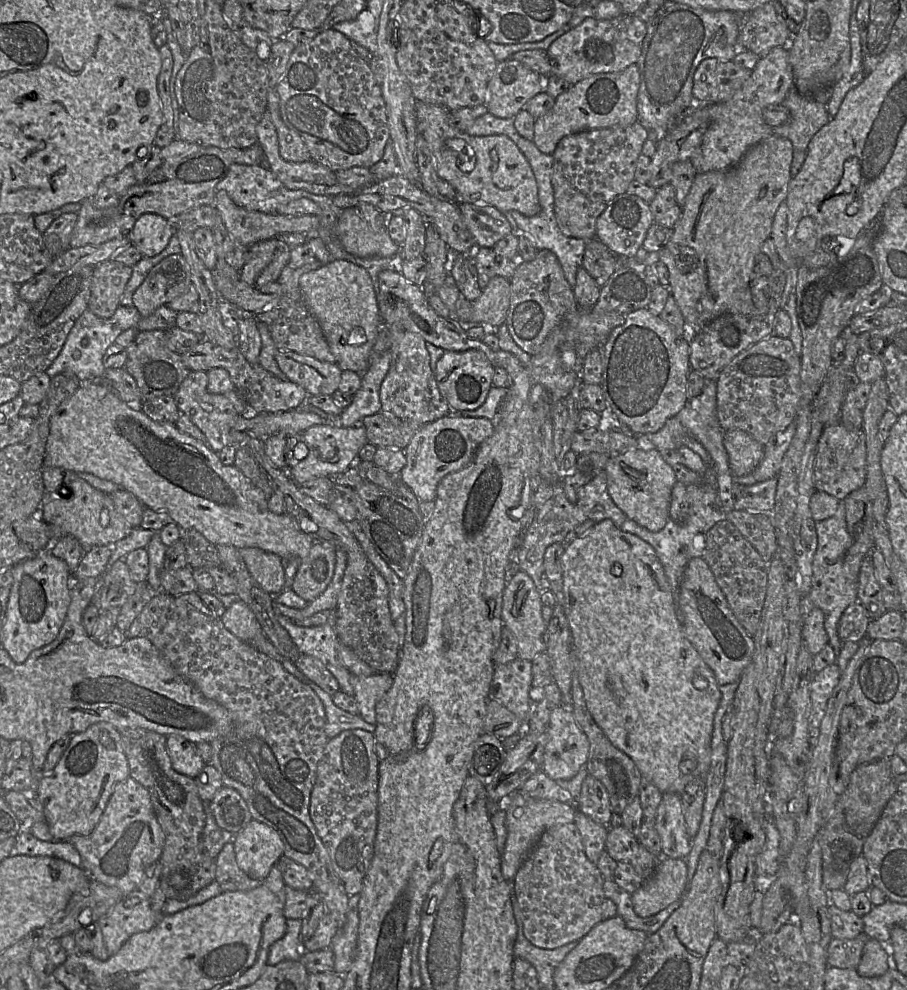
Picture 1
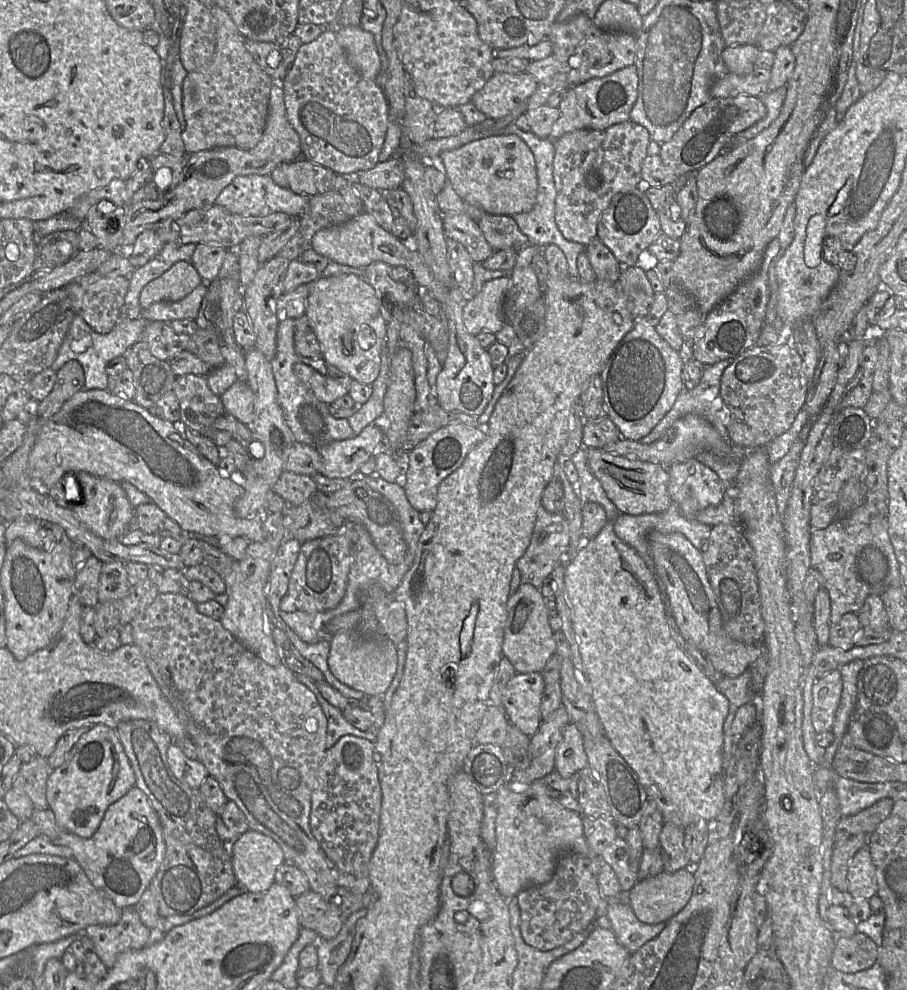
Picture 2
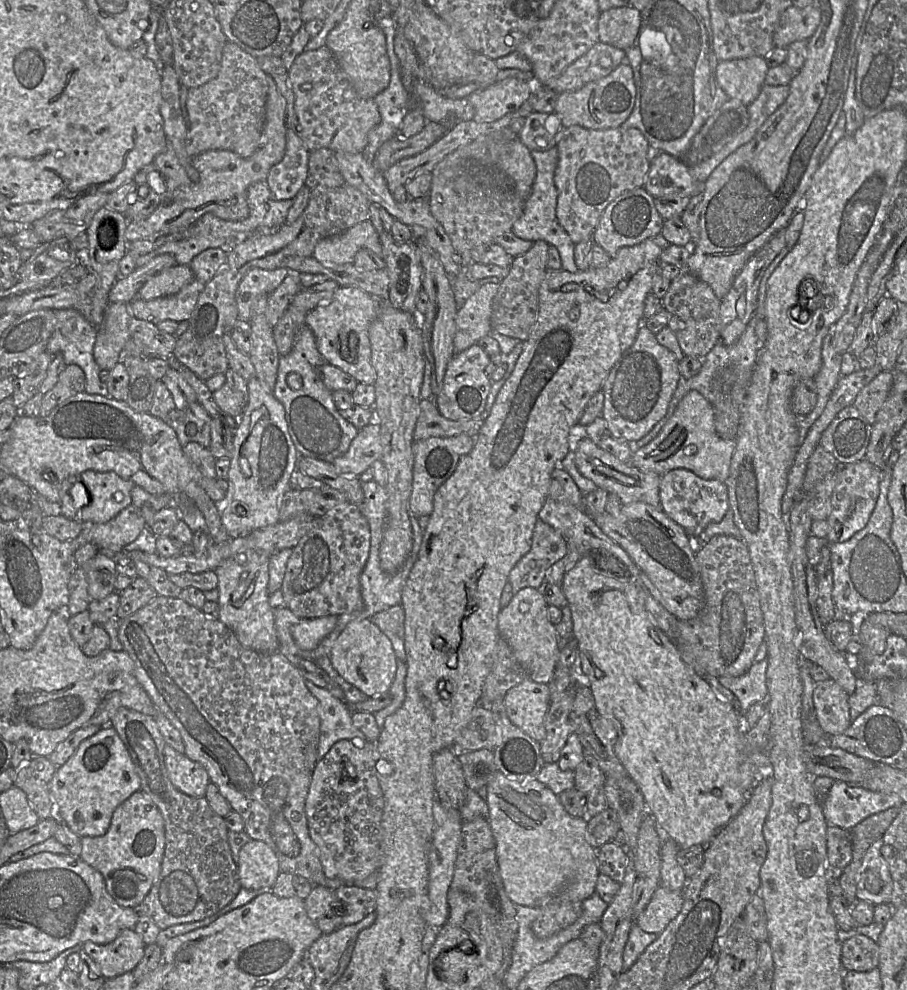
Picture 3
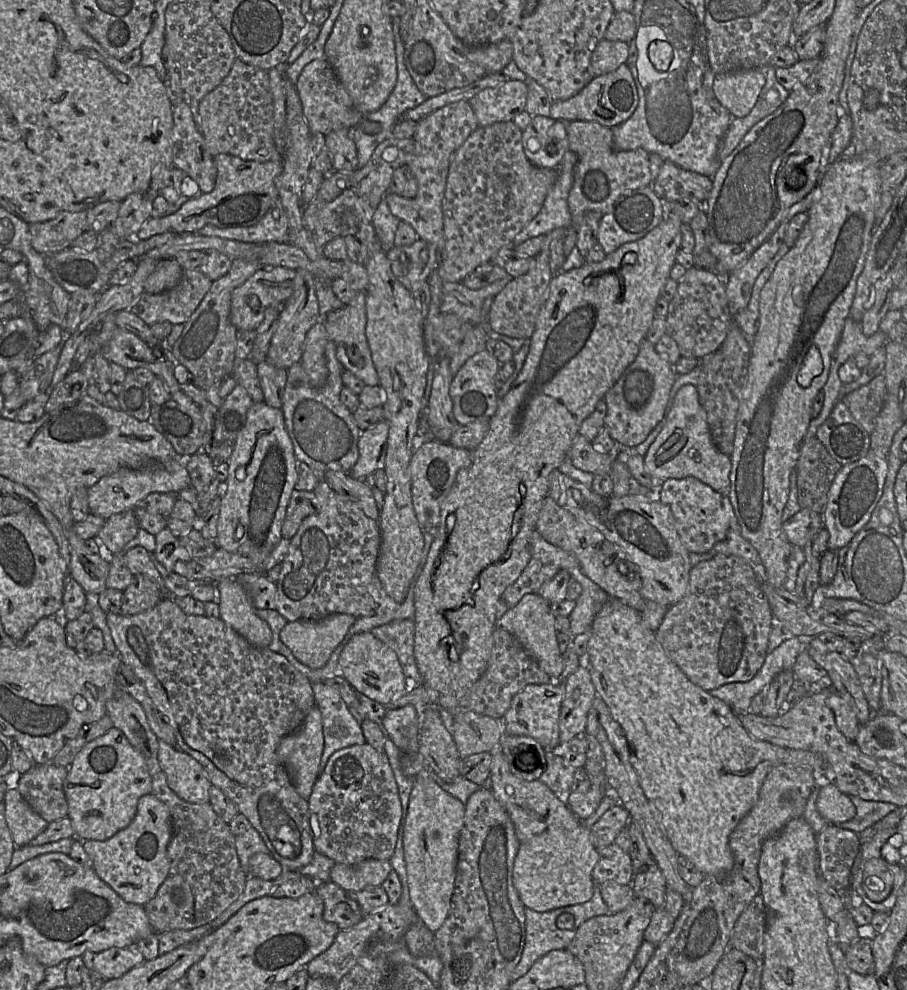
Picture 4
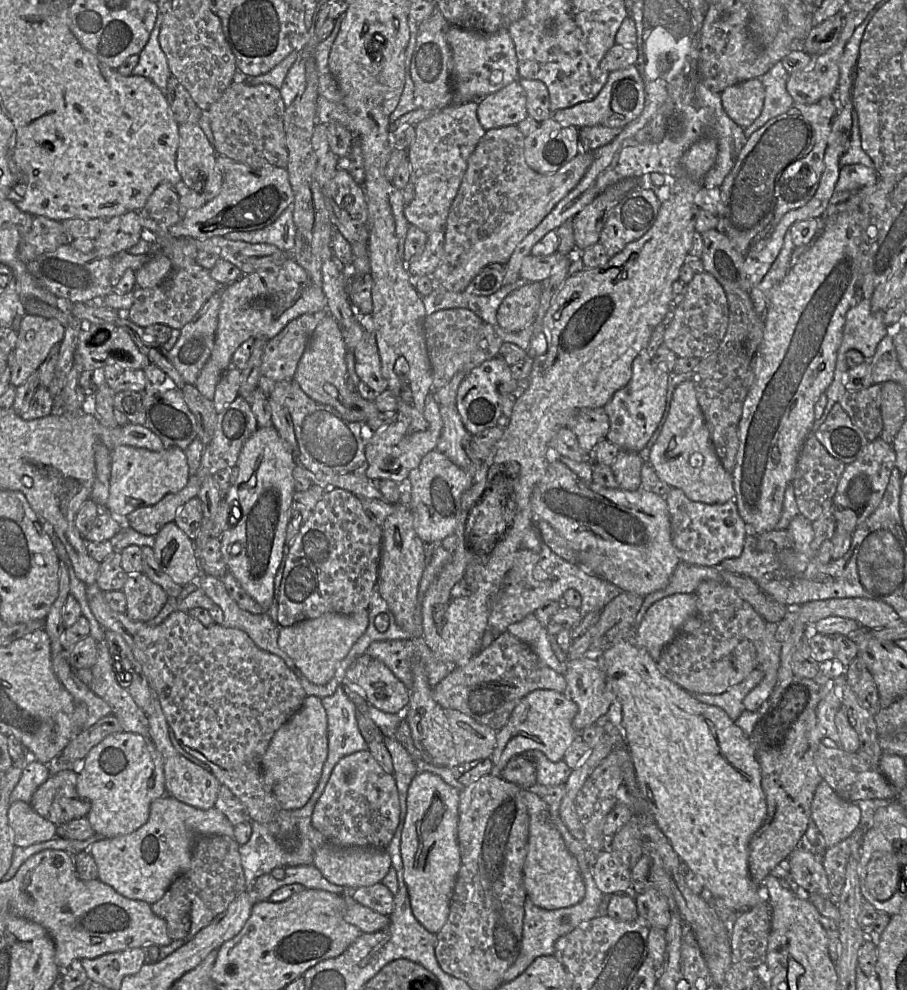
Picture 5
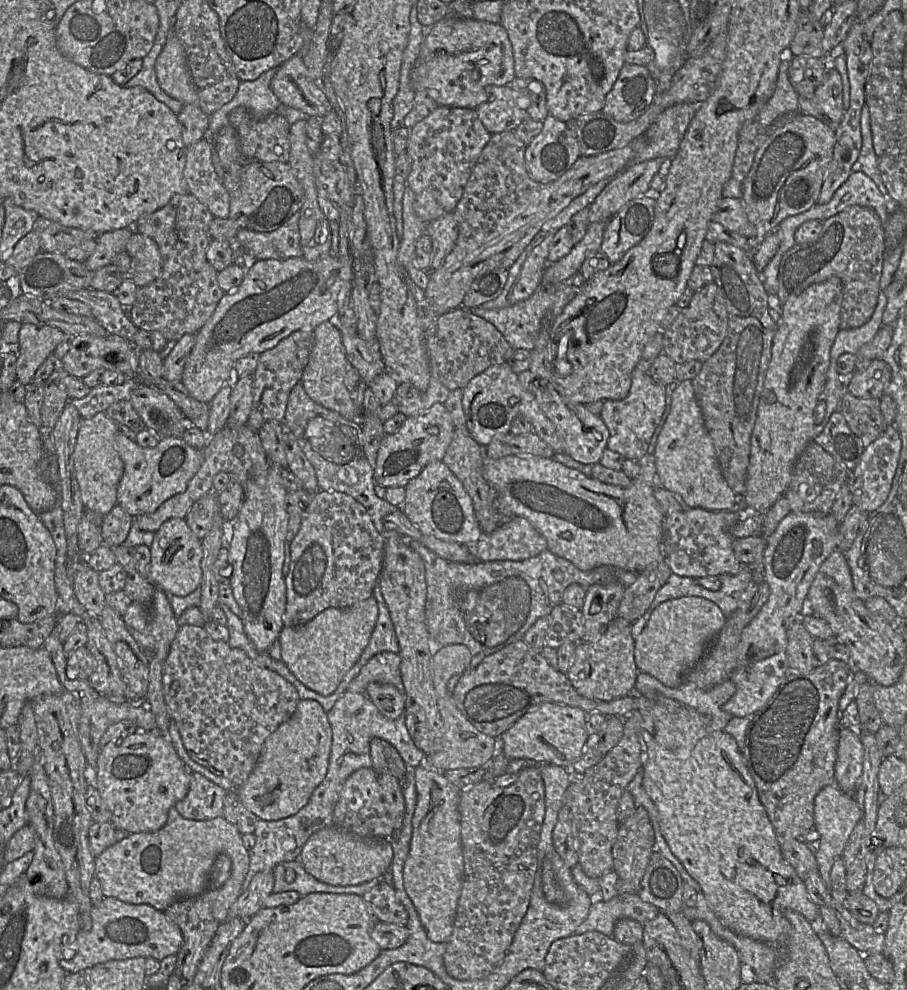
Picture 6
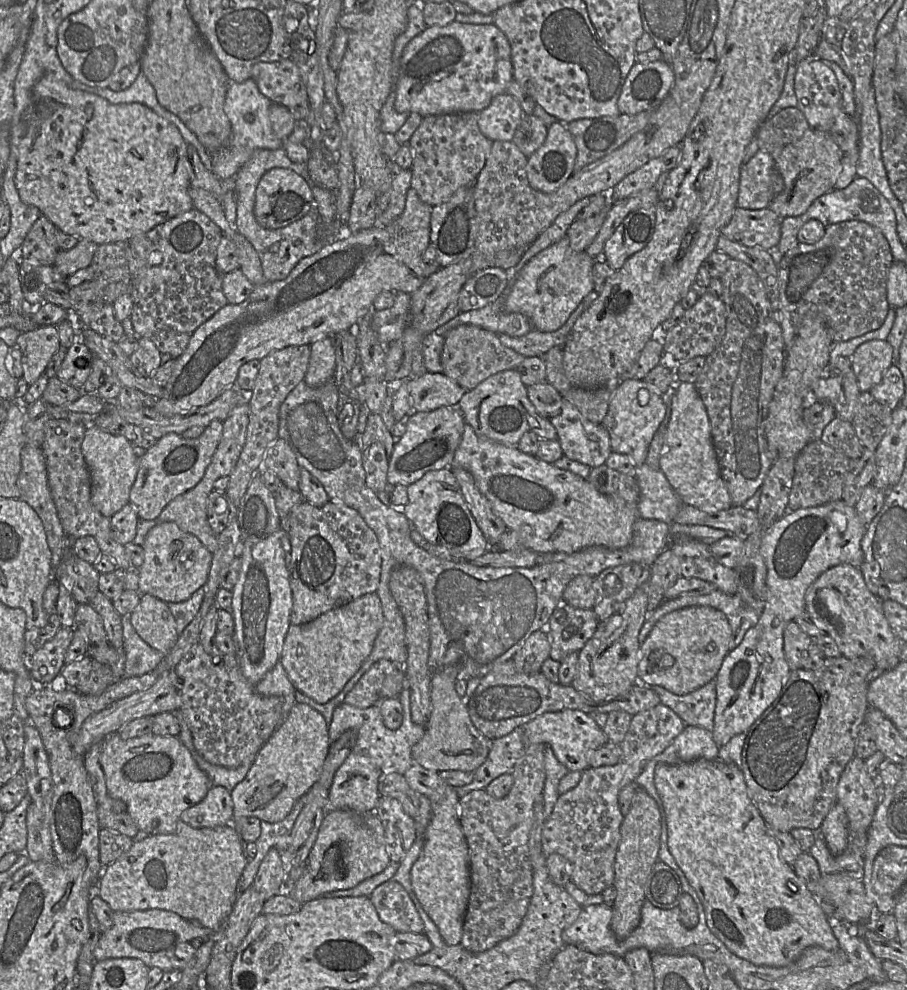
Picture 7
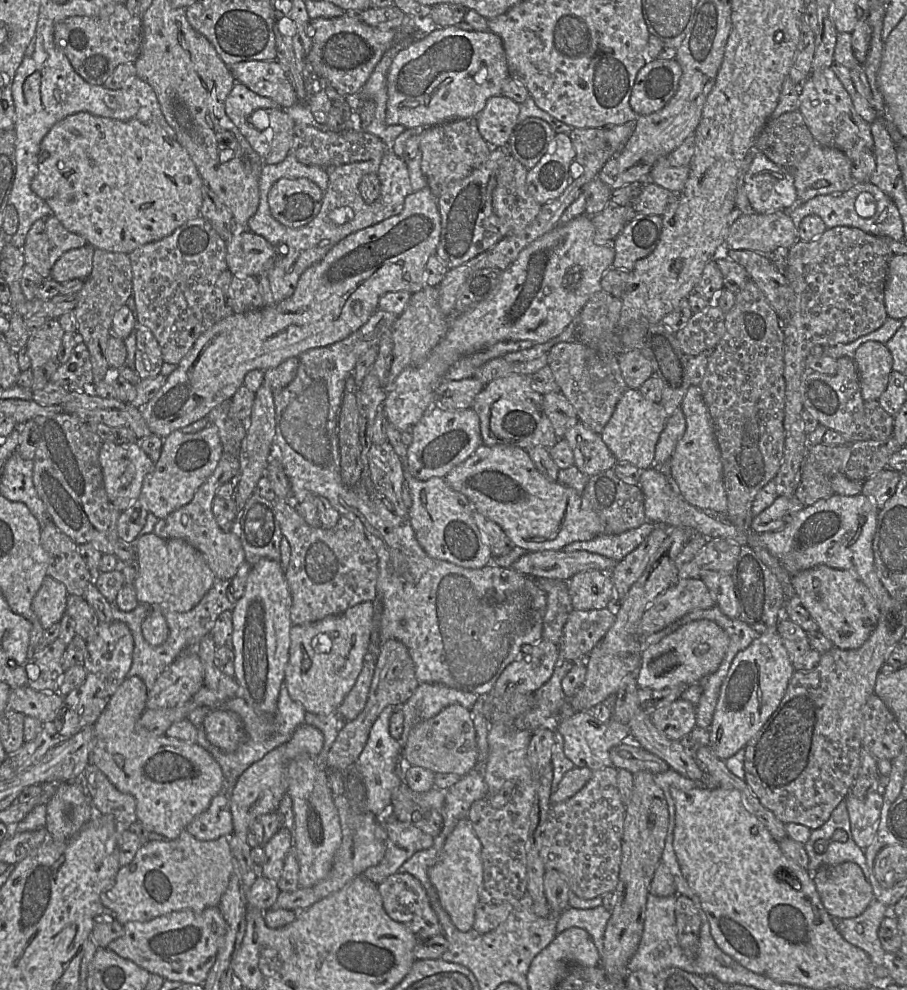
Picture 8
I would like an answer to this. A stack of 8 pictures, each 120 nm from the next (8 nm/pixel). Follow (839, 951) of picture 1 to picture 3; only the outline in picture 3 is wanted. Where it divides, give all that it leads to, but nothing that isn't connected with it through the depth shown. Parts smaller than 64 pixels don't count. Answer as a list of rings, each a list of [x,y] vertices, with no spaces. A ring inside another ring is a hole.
[[[851,933],[842,936],[841,963],[844,970],[866,972],[879,965],[879,946],[868,936]]]

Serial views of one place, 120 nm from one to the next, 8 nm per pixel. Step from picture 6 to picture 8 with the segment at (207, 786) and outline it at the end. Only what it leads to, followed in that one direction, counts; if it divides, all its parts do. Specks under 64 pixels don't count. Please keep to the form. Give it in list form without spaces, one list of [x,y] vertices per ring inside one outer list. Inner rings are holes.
[[[225,791],[216,795],[207,810],[196,816],[187,831],[200,841],[212,841],[231,836],[233,822],[230,798]]]

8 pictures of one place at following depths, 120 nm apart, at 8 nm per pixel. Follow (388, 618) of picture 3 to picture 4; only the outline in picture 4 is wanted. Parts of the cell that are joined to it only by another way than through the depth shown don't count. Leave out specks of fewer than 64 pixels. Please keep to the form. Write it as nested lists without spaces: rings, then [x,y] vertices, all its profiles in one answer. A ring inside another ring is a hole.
[[[394,620],[373,628],[371,632],[396,653],[409,682],[412,685],[422,685],[423,679],[414,656],[415,624],[413,620]]]

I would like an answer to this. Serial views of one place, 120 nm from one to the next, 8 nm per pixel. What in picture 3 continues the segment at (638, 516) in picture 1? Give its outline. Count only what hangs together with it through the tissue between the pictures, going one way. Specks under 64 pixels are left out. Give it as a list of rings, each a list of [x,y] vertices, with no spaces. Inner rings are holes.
[[[583,434],[574,438],[573,449],[578,471],[584,477],[592,480],[597,487],[602,488],[609,494],[616,495],[622,505],[643,502],[652,507],[660,507],[660,475],[654,472],[643,472],[631,463],[620,461]]]

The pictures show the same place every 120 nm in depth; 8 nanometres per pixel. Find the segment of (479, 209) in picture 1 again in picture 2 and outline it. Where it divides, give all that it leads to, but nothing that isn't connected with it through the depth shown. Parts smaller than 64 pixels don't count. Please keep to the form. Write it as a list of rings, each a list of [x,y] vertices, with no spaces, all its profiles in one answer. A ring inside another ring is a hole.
[[[484,213],[478,226],[494,251],[519,249],[528,244],[526,236],[519,230],[512,216]]]

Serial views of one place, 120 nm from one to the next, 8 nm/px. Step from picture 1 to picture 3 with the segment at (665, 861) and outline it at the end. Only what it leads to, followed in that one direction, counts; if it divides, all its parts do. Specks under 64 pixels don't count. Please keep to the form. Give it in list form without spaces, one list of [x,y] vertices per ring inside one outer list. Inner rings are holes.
[[[659,885],[645,909],[636,917],[639,927],[648,933],[660,935],[680,913],[683,891],[673,891]]]

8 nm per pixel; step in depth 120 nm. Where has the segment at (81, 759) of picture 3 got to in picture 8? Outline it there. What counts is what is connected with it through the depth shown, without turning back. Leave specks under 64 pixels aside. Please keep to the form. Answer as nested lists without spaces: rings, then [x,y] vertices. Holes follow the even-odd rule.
[[[138,676],[123,681],[94,724],[94,746],[89,763],[96,765],[120,792],[136,799],[137,818],[147,831],[175,840],[196,816],[208,809],[216,795],[225,791],[226,781],[218,762],[199,744],[167,735],[155,736],[139,725],[139,719],[147,709],[148,692]]]

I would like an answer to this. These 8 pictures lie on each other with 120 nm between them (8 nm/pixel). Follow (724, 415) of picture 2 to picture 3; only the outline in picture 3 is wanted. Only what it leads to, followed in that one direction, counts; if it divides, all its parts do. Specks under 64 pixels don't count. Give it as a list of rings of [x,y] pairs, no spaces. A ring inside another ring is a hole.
[[[785,247],[782,251],[780,251],[780,253],[776,256],[776,258],[771,262],[771,264],[765,270],[759,284],[759,290],[757,296],[757,308],[755,310],[754,315],[747,324],[745,331],[738,339],[738,341],[731,346],[725,346],[718,341],[718,343],[716,343],[716,345],[711,349],[711,351],[702,359],[702,367],[700,371],[695,376],[689,379],[680,380],[673,394],[673,397],[670,401],[668,407],[668,413],[666,413],[666,415],[651,429],[651,431],[648,434],[646,434],[643,438],[641,438],[635,443],[634,449],[638,449],[647,445],[655,437],[657,437],[657,435],[664,427],[664,425],[673,415],[678,403],[689,391],[691,390],[698,391],[705,399],[711,401],[711,391],[712,391],[712,383],[714,377],[717,374],[717,372],[725,366],[733,367],[734,375],[736,376],[735,384],[733,385],[731,390],[731,398],[733,403],[737,405],[737,407],[739,408],[740,417],[741,417],[741,405],[744,402],[746,391],[751,379],[751,374],[756,364],[757,351],[763,345],[759,343],[759,340],[756,336],[755,327],[759,320],[765,320],[765,297],[766,297],[767,281],[770,278],[771,274],[779,265],[779,263],[784,259],[784,257],[789,253],[790,250],[791,249]]]

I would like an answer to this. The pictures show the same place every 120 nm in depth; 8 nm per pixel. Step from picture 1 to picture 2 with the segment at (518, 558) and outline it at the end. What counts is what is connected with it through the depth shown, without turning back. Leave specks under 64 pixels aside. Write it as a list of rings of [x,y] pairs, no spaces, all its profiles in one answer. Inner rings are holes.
[[[584,446],[574,453],[570,459],[574,463],[578,473],[576,488],[581,503],[595,502],[600,504],[606,512],[607,521],[613,522],[614,526],[614,521],[621,513],[607,497],[600,481],[589,469]],[[542,505],[537,509],[536,520],[529,546],[517,560],[515,567],[520,572],[521,583],[532,584],[540,589],[543,581],[550,577],[553,569],[560,563],[565,566],[569,550],[569,528],[562,513],[548,512]]]

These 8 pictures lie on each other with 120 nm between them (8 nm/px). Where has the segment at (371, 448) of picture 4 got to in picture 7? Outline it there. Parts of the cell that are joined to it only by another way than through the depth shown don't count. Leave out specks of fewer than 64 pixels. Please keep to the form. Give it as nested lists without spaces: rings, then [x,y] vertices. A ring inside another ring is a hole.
[[[439,407],[409,417],[404,435],[395,443],[387,471],[390,485],[409,486],[427,472],[450,468],[466,422],[457,407]]]

